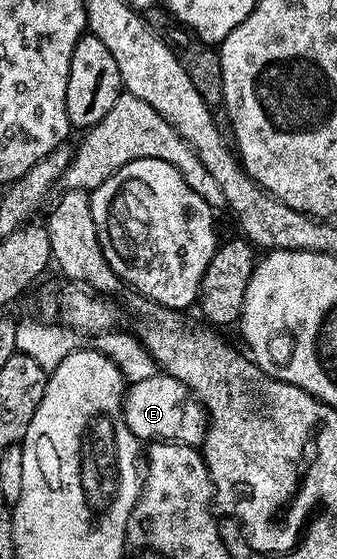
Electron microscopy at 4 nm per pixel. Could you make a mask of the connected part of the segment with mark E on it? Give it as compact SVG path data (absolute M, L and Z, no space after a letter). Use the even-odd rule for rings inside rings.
M158 371L154 375L150 375L150 379L131 382L125 388L124 422L126 427L130 427L130 431L136 436L136 440L141 443L178 441L181 445L200 447L204 444L204 432L208 429L208 414L204 412L203 405L186 383L174 379L169 373Z

